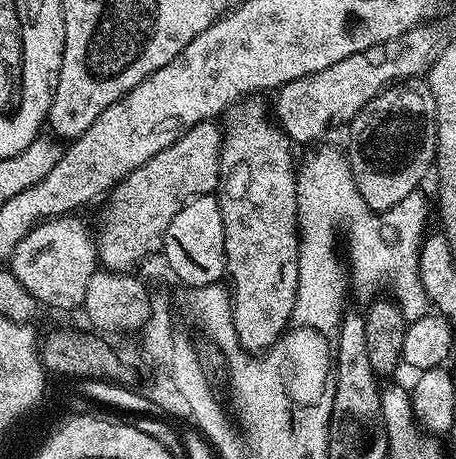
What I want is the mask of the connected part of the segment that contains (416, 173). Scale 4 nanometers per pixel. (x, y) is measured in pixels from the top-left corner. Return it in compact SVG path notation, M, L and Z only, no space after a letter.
M407 78L394 85L386 87L364 104L360 112L350 120L350 140L346 158L349 163L351 176L354 177L356 188L368 204L368 208L375 212L391 210L404 196L415 193L419 189L418 181L427 173L431 173L434 165L436 144L436 100L432 100L432 92L425 81L418 78Z

